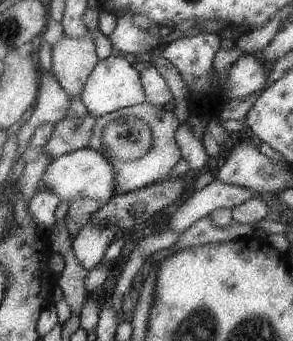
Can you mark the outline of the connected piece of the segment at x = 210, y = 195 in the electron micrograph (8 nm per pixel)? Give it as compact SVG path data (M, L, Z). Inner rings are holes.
M213 179L202 189L194 190L171 215L166 226L178 233L187 229L194 221L206 216L214 209L238 206L250 197L257 195L247 188L221 183Z

